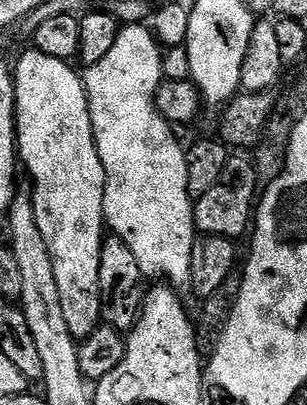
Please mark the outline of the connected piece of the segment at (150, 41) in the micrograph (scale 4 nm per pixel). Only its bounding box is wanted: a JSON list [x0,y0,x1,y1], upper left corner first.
[83,23,199,292]

